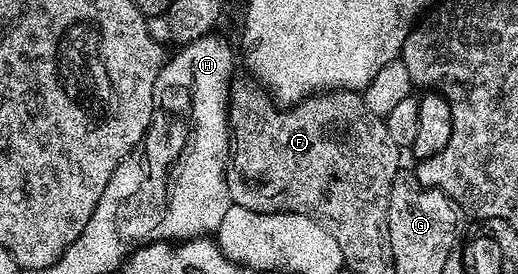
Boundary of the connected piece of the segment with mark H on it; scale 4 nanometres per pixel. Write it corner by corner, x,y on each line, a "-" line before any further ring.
213,32
202,36
198,40
181,45
176,55
169,57
165,61
164,66
160,70
160,75
156,81
156,93
161,94
164,90
176,90
176,92
190,92
190,112
192,112
192,126
194,132
190,136
188,142
188,152
182,158
182,164
176,168
176,172
172,174
172,200
190,200
190,204
194,202
196,206
188,206
188,218
184,218
182,224
172,224
176,226
172,243
186,242
190,238
203,238
211,235
218,228
218,224
222,224
222,216
226,216
226,208
232,205
232,197
228,191
228,160
230,157
230,135
228,133
228,91
232,88
232,79
234,71
232,71
232,50
234,54
234,46
227,42
224,38
219,38
219,33

